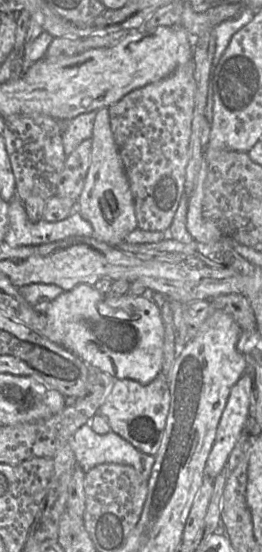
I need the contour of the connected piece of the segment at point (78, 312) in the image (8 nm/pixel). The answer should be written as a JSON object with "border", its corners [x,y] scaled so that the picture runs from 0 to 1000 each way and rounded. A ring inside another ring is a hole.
{"border":[[[302,514],[202,543],[168,569],[198,589],[202,600],[229,607],[229,627],[294,643],[336,663],[378,667],[439,687],[500,687],[553,697],[580,692],[618,670],[626,583],[603,554],[546,536],[481,533],[431,538],[385,533],[347,516]]]}

